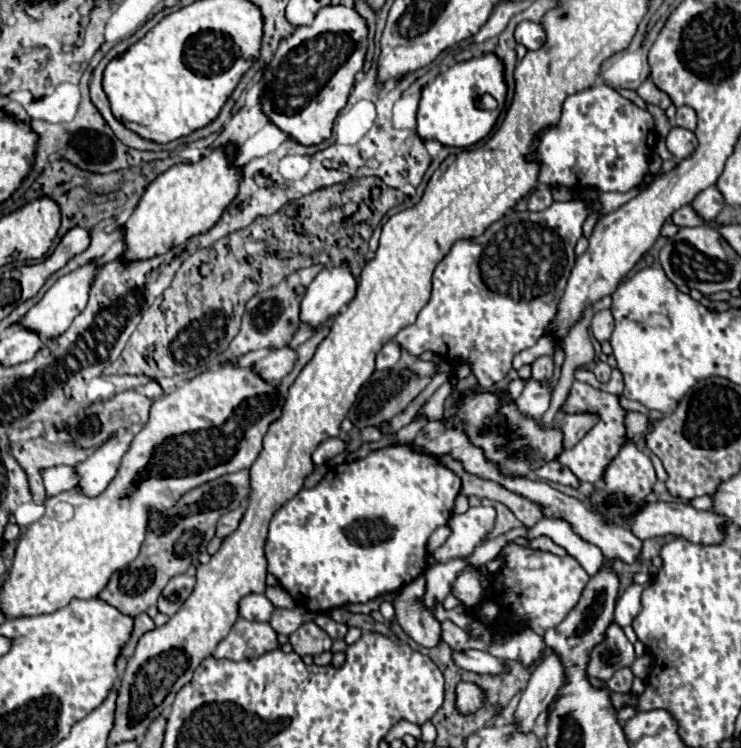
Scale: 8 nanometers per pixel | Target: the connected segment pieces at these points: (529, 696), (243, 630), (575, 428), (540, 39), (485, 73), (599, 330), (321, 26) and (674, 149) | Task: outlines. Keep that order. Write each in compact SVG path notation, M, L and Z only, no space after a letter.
M556 652L546 654L532 672L532 678L526 690L522 692L520 704L514 712L516 724L518 728L522 728L522 732L530 732L534 728L536 716L552 704L552 700L564 684L566 668L562 664L562 656L558 656Z
M238 618L230 634L216 646L212 656L238 662L258 658L276 648L280 648L278 634L268 622L250 622L246 618Z
M574 412L574 414L568 414L562 422L560 422L560 428L566 436L564 440L564 448L572 448L574 444L578 444L578 440L582 440L586 436L586 432L590 432L596 422L598 422L598 414L596 412Z
M530 20L518 24L514 36L516 36L516 40L518 40L520 44L524 44L528 50L538 50L538 48L542 48L542 44L546 42L546 30L542 28L542 24L530 22Z
M482 54L480 58L470 58L458 62L446 72L438 74L424 90L418 108L418 136L422 140L438 140L444 146L468 148L490 134L494 128L500 110L482 110L478 100L482 94L494 94L496 98L506 98L506 80L504 64L494 54Z
M600 310L594 314L592 318L592 334L598 342L604 342L604 340L610 340L610 334L614 330L614 316L610 310Z
M344 4L326 6L318 12L310 26L302 26L290 38L282 40L272 62L264 70L264 94L262 94L262 108L268 118L288 132L300 144L320 144L330 138L332 122L336 114L346 106L350 96L350 88L354 86L356 74L364 66L364 56L368 52L368 22L356 10Z
M674 126L670 130L670 134L666 136L666 146L668 150L674 154L676 160L686 160L692 156L692 152L696 150L698 146L698 140L694 136L694 132L686 130L686 128L678 128Z

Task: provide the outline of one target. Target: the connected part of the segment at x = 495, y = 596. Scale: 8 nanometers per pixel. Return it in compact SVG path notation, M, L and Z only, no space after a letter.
M508 544L502 560L504 564L500 572L490 576L490 600L484 600L474 616L488 624L492 624L496 618L502 618L508 622L510 630L528 626L534 632L544 634L546 628L558 626L578 604L590 580L590 576L572 556L560 558L548 552L534 552L528 546Z

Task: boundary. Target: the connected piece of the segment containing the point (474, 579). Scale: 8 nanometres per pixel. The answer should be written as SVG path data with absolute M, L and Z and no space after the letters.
M468 568L466 572L462 572L462 576L454 582L454 592L452 594L456 598L460 598L466 608L478 606L480 596L484 594L484 590L480 588L480 582L478 582L478 570Z

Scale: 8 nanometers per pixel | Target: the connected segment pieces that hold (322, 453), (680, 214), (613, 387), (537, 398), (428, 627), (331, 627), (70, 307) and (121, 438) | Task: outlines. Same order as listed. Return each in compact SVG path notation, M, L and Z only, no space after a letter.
M338 436L338 438L328 438L328 440L324 440L324 442L316 448L316 452L312 454L312 460L314 460L316 466L322 466L322 464L326 464L328 460L344 454L346 448L348 448L348 442L342 440L340 436Z
M682 206L680 210L674 212L674 224L684 228L684 226L700 226L700 224L708 224L708 222L702 220L702 216L692 206Z
M618 368L612 370L612 378L610 378L610 382L608 382L608 384L603 384L601 390L606 390L606 392L616 394L616 396L622 394L622 390L624 390L624 376L622 376L622 372L620 372Z
M528 380L524 392L516 398L516 404L518 408L522 408L522 412L526 412L526 416L540 418L550 406L552 392L554 392L554 386L550 384L550 380L546 382Z
M418 576L418 580L412 580L402 588L398 594L398 600L394 600L396 606L396 618L402 630L420 646L434 648L442 640L442 628L440 622L430 614L422 604L420 598L424 594L426 580L424 576Z
M318 614L316 620L314 620L314 624L318 624L332 640L344 638L346 632L348 632L348 626L346 626L346 624L338 624L338 622L334 622L330 616L326 616L326 614Z
M90 260L88 264L76 268L74 272L62 276L56 280L56 284L44 294L44 298L34 306L30 308L30 312L20 320L26 328L38 332L42 338L54 338L54 336L60 336L70 324L72 320L86 308L88 304L88 294L90 294L90 286L98 274L100 266L96 260Z
M132 432L114 434L106 444L96 448L84 462L76 464L76 472L82 476L80 488L82 492L86 492L86 496L98 496L106 490L110 480L116 476L120 460L130 448L132 440Z

